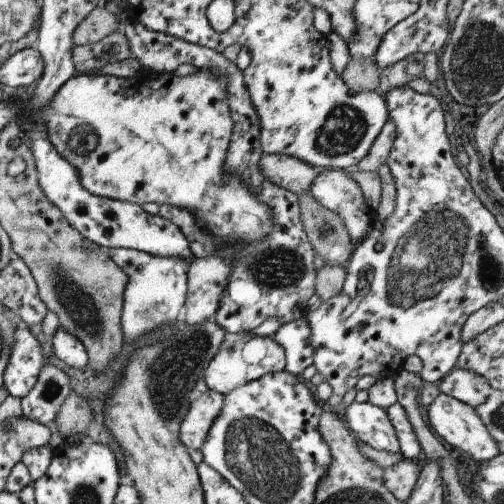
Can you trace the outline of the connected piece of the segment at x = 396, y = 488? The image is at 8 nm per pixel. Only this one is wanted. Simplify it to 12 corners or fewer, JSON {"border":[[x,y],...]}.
{"border":[[400,460],[386,468],[386,489],[402,503],[421,472],[420,461]]}

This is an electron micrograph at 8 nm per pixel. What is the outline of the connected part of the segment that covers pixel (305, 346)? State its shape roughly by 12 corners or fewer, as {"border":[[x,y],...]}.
{"border":[[307,318],[285,323],[271,338],[285,370],[302,378],[314,353]]}

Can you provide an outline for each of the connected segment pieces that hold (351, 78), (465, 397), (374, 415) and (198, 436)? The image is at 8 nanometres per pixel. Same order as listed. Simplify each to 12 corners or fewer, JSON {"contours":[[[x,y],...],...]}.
{"contours":[[[374,57],[351,58],[340,76],[352,93],[377,91]],[[454,368],[441,393],[480,407],[493,392],[484,376]],[[352,402],[344,424],[377,451],[400,453],[384,409]],[[206,390],[192,400],[179,440],[198,450],[223,410],[224,395]]]}

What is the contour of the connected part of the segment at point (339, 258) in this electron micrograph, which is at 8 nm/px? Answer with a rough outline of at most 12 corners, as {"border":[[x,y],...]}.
{"border":[[311,192],[299,196],[315,253],[345,266],[354,252],[342,218]]}

